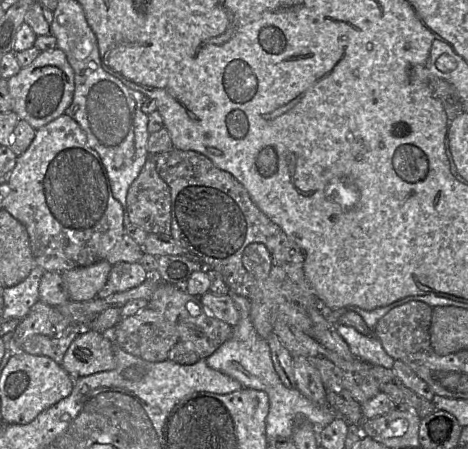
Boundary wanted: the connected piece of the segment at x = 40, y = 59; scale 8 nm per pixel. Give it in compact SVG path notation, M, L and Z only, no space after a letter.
M57 47L40 51L38 57L30 65L22 67L7 81L12 98L12 111L35 130L65 114L72 103L75 91L74 71L65 53Z

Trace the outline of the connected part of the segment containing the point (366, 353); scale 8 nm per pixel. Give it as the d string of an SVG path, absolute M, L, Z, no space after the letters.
M337 324L336 330L348 344L355 358L370 365L379 365L387 369L392 368L395 359L384 350L376 337L365 336L359 333L355 328L343 324Z

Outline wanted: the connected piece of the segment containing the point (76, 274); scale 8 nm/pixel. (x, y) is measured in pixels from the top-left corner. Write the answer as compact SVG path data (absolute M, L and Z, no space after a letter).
M100 261L88 267L63 272L62 277L70 300L84 302L96 298L108 282L111 268L108 261Z

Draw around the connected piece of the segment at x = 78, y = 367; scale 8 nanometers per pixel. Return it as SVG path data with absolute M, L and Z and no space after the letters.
M84 328L65 353L62 367L82 377L111 371L116 367L114 346L108 334Z

